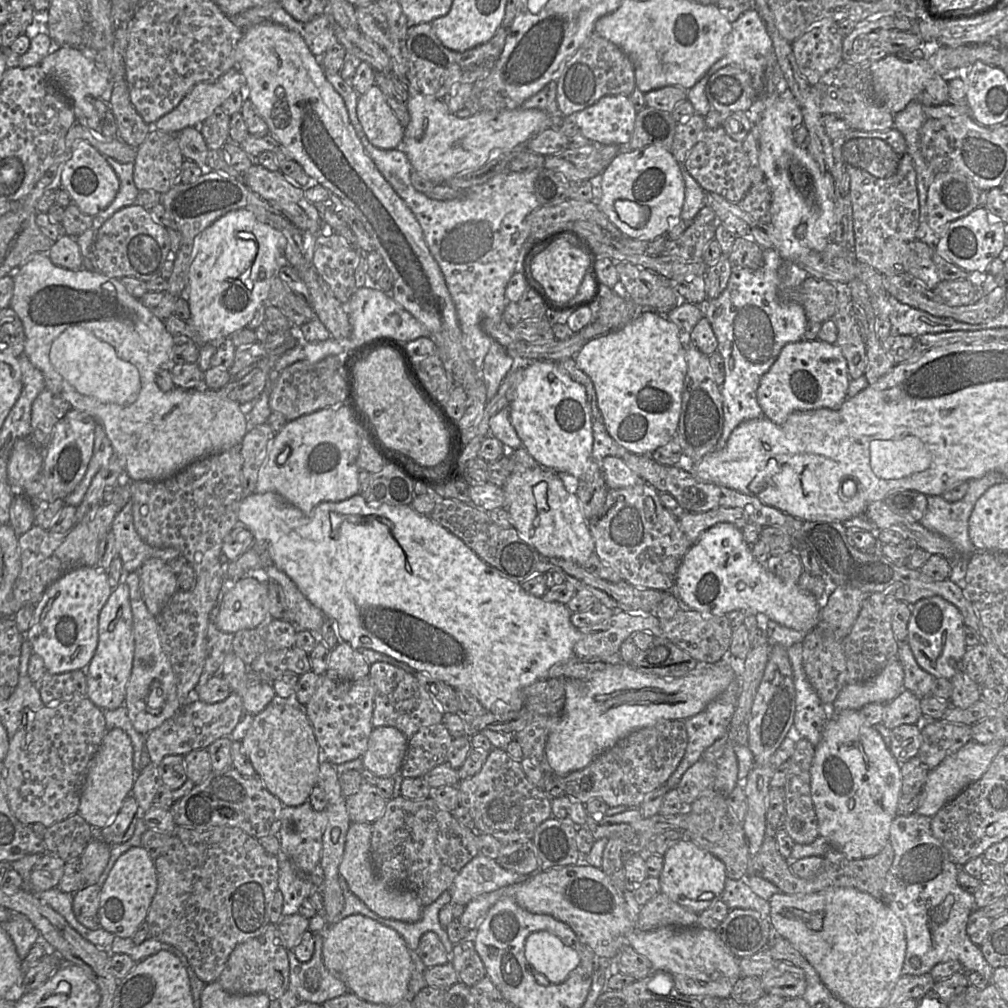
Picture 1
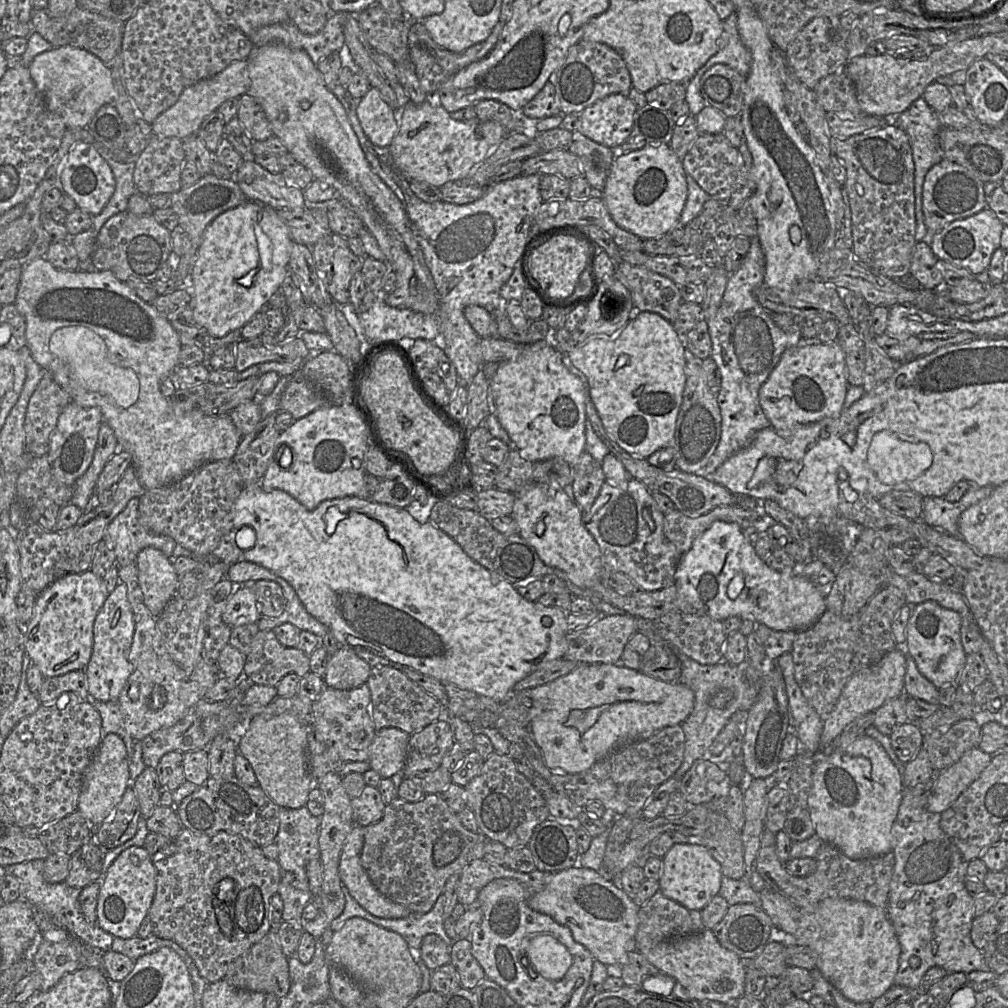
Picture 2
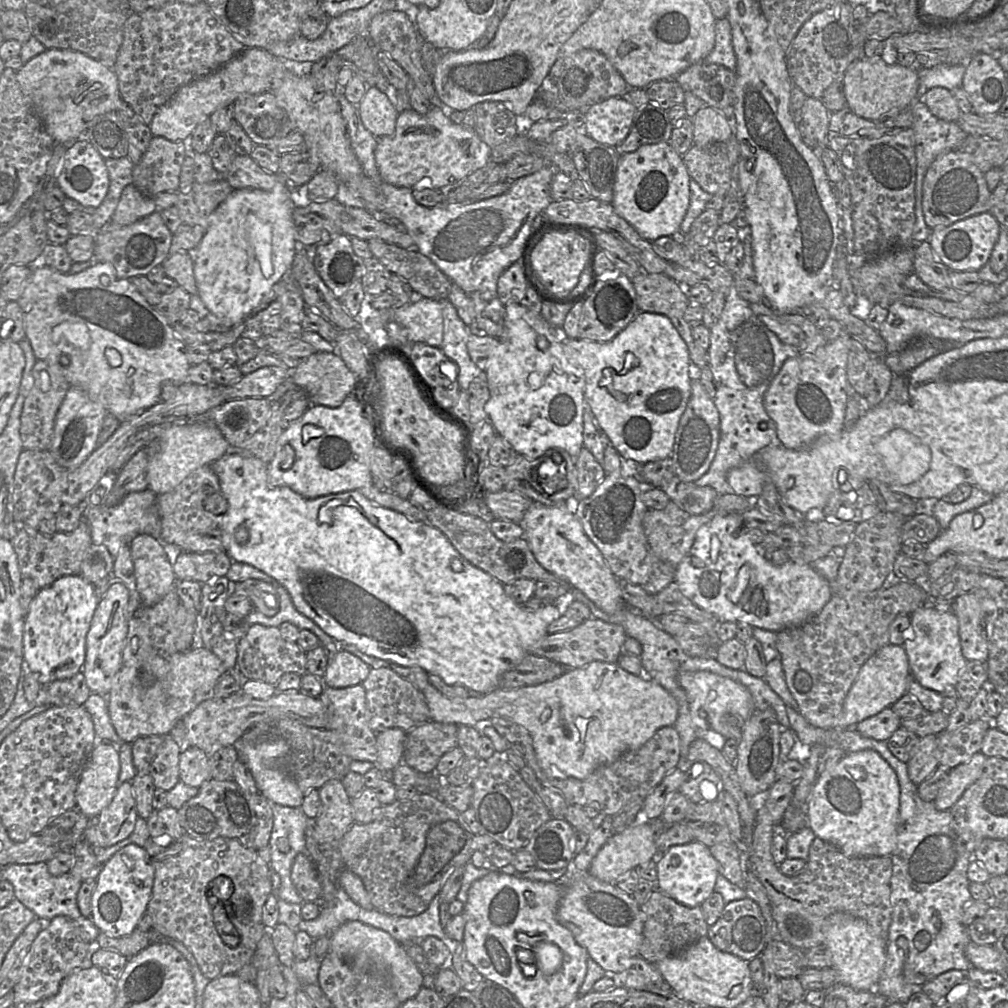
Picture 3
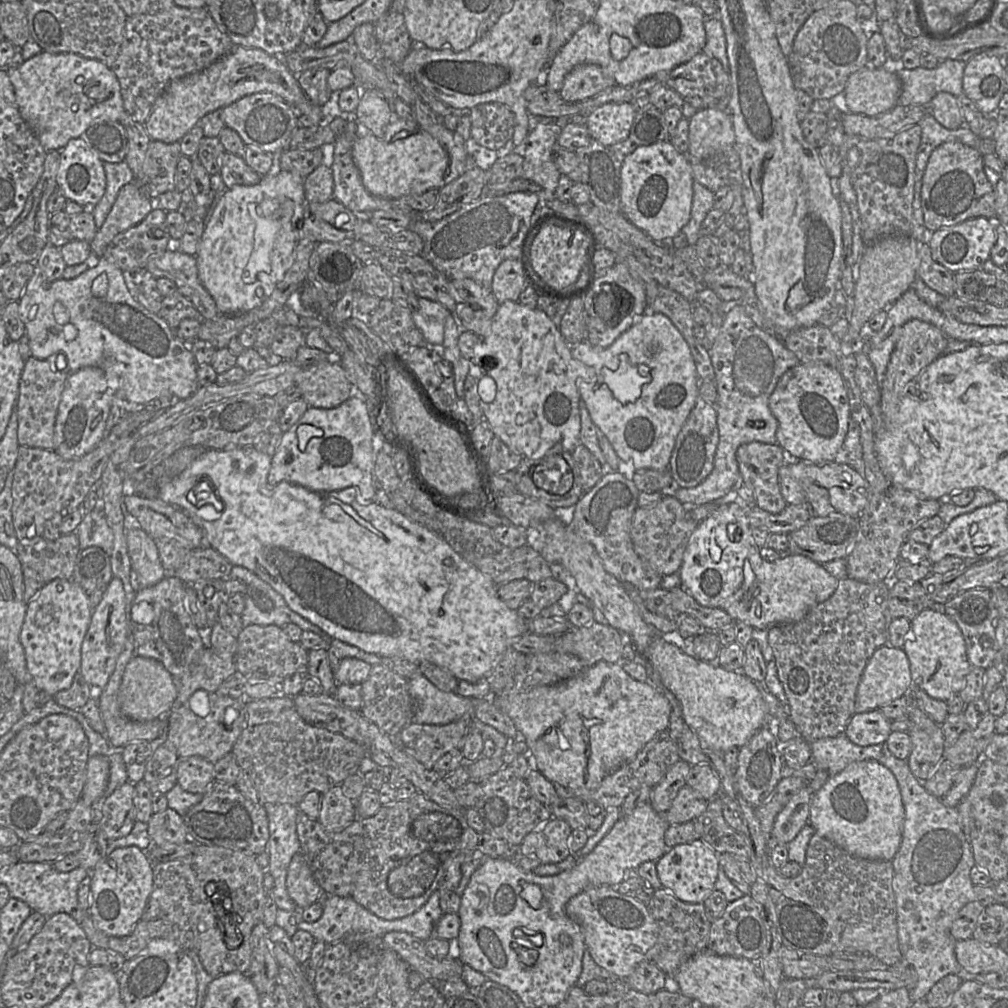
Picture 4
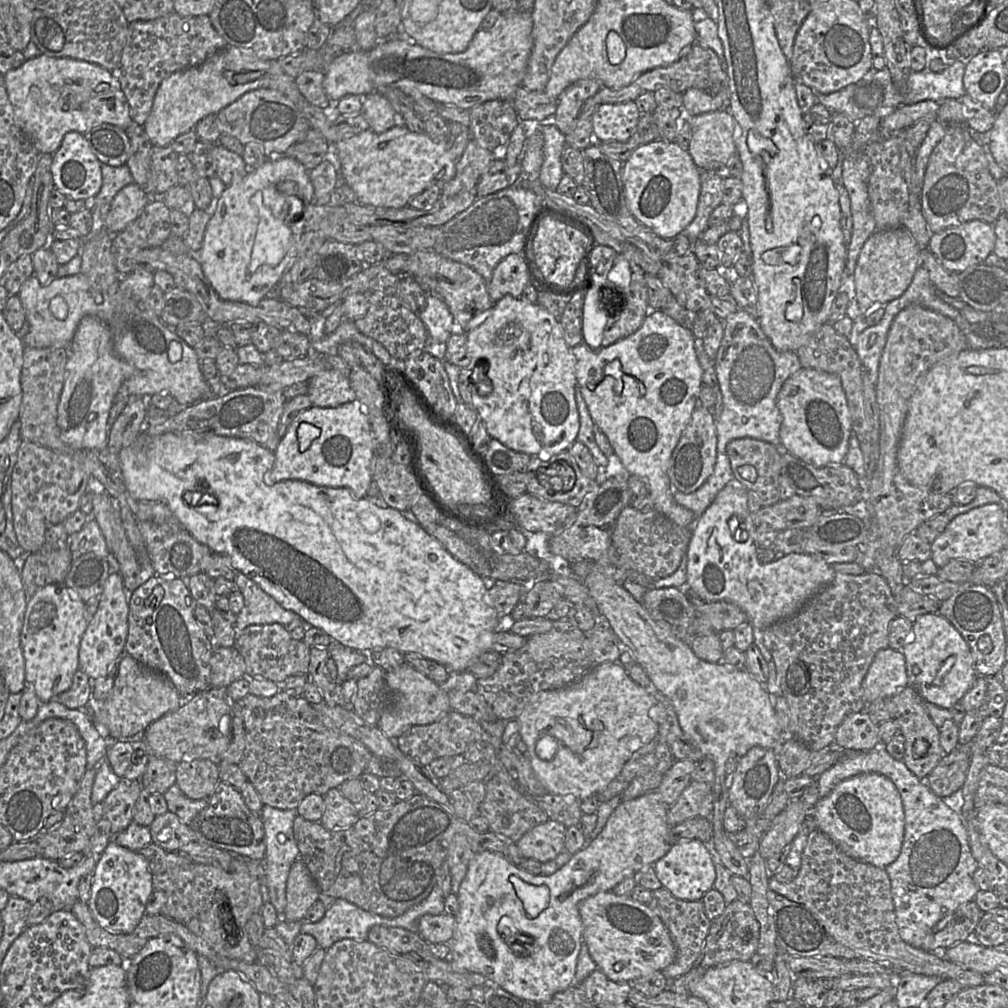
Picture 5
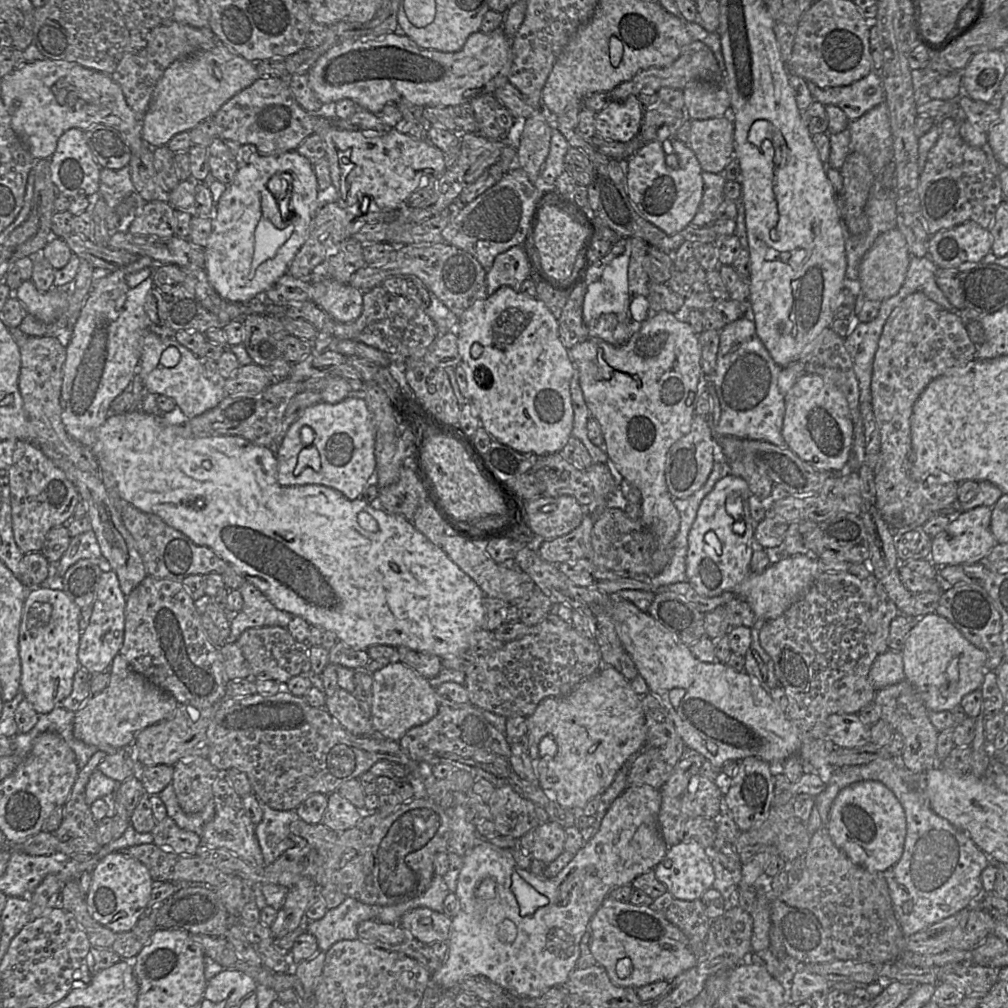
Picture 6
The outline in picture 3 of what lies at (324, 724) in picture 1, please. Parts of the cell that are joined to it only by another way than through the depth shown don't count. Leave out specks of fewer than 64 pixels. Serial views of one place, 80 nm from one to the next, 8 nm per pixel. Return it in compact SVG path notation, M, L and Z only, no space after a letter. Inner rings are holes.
M362 684L346 688L326 687L320 696L330 709L328 729L338 732L344 745L344 753L355 761L369 761L375 763L378 758L376 747L377 734L369 726L369 711L366 701L366 690Z

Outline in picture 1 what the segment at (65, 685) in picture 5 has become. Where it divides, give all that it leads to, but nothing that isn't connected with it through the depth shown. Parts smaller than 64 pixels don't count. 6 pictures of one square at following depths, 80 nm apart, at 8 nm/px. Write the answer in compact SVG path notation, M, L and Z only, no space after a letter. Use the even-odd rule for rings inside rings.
M80 567L73 569L54 583L43 593L36 604L29 630L24 634L30 642L33 653L43 658L45 669L51 674L60 674L87 667L98 645L99 614L111 595L107 571L97 567Z

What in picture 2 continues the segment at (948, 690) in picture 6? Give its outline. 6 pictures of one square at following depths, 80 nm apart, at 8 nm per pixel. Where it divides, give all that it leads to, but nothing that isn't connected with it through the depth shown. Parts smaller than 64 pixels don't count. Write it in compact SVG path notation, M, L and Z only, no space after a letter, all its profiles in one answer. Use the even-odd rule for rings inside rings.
M925 601L912 606L906 627L906 645L919 672L935 687L956 684L966 662L967 654L961 643L961 616L958 612L943 608L935 601Z

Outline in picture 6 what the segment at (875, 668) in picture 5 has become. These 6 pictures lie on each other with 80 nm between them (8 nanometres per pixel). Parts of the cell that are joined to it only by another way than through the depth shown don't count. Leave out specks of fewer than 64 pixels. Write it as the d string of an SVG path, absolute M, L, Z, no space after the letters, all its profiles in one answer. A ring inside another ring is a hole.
M889 648L879 654L871 666L869 676L876 690L905 680L902 651L893 651Z

